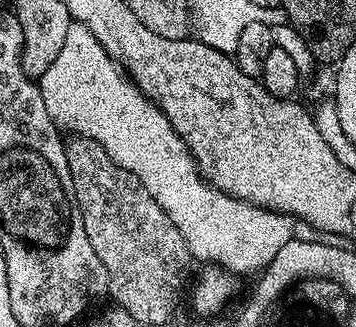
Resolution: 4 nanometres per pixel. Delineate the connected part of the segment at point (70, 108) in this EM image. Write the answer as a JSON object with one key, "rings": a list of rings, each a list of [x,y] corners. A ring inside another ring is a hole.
{"rings":[[[73,23],[66,31],[66,40],[58,50],[54,63],[46,67],[46,71],[38,78],[42,103],[52,117],[52,122],[61,130],[78,137],[96,140],[110,157],[126,171],[133,172],[142,181],[147,191],[155,194],[158,206],[170,217],[179,234],[185,240],[191,256],[200,263],[215,263],[233,274],[252,273],[264,269],[274,259],[274,255],[292,238],[297,236],[297,222],[286,213],[278,213],[274,209],[263,209],[245,201],[237,201],[235,197],[227,197],[222,191],[209,185],[196,168],[196,160],[186,143],[174,131],[170,119],[144,94],[128,74],[117,65],[110,55],[86,31],[86,27]]]}

